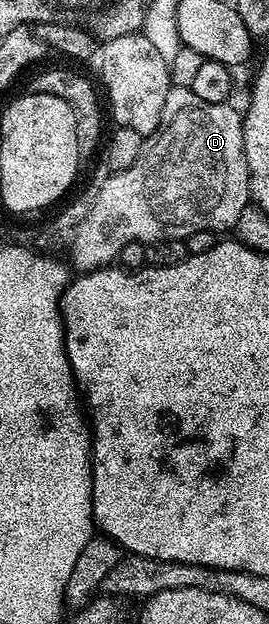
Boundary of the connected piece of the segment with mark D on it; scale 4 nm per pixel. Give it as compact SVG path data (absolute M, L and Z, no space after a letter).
M175 86L170 88L169 93L166 94L161 121L158 122L156 131L144 137L144 145L134 162L134 166L130 166L121 172L105 175L104 185L100 188L100 197L96 201L93 199L89 203L86 218L76 227L76 233L70 245L70 253L72 252L73 265L71 264L71 267L73 269L76 267L75 271L77 273L93 272L95 268L111 265L119 257L122 246L126 246L135 240L139 240L143 245L158 243L164 240L184 240L194 234L195 231L216 232L217 230L221 230L220 228L231 229L236 225L238 218L242 214L242 210L249 207L250 193L248 190L248 167L246 166L246 154L244 153L244 122L242 112L239 107L237 109L232 107L231 103L202 102L202 98L198 98L198 94L194 94L191 88L177 88Z

